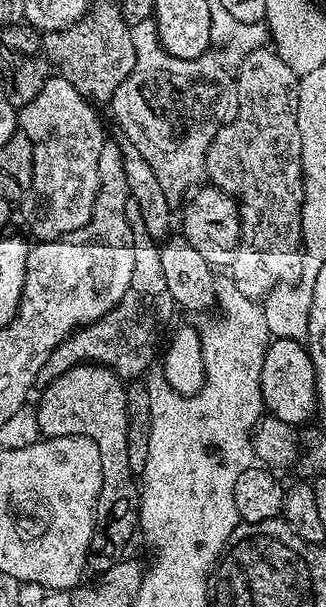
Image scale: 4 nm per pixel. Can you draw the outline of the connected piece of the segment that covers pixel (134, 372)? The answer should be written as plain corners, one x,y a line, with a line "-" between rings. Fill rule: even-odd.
129,201
126,205
126,221
130,225
132,247
134,248
134,273
130,277
130,285
118,301
118,305
103,318
72,332
50,353
50,357
38,369
35,386
43,389
50,386
58,377
80,363
98,363
108,367
113,373
125,381
136,381
152,362
157,362
161,350
160,338
172,319
172,310
177,310
177,304
166,287
165,274
162,273
160,248
157,240
146,233
146,225
142,222
142,213
138,205

